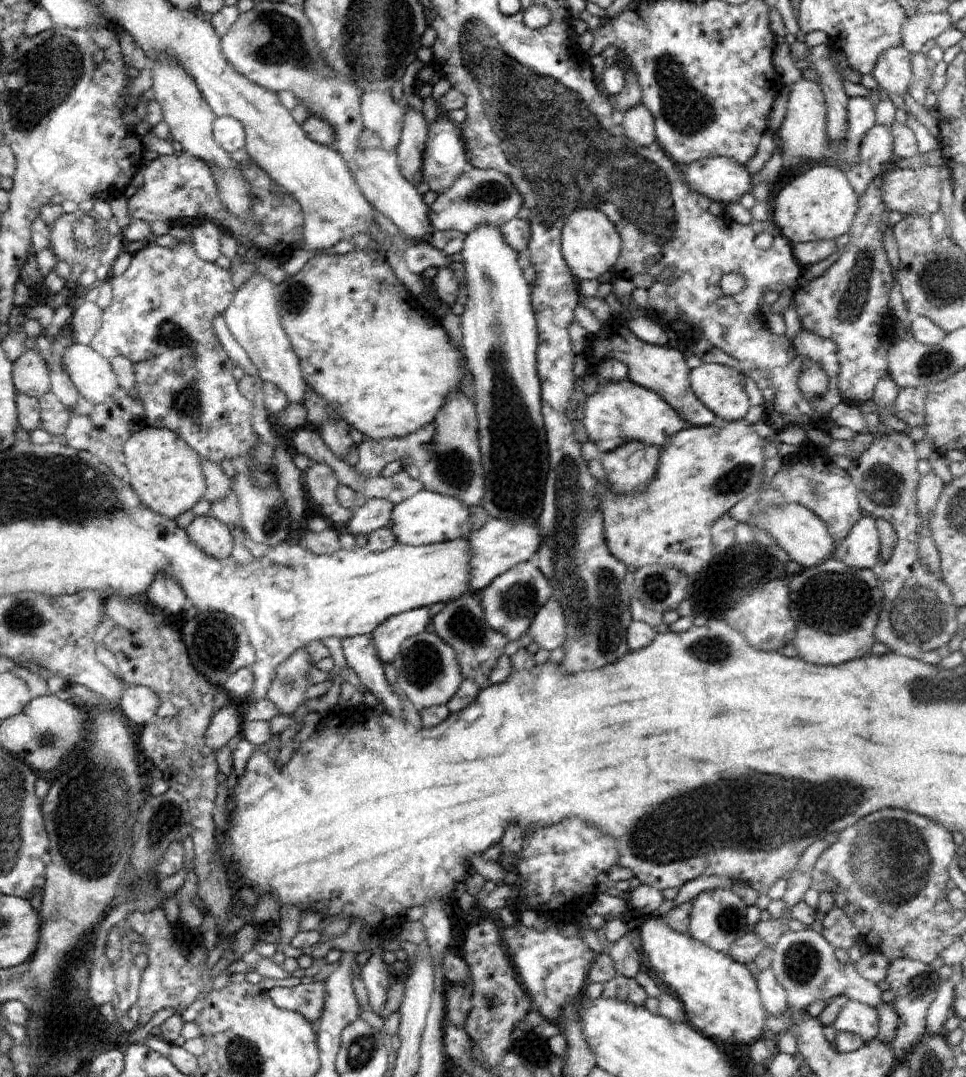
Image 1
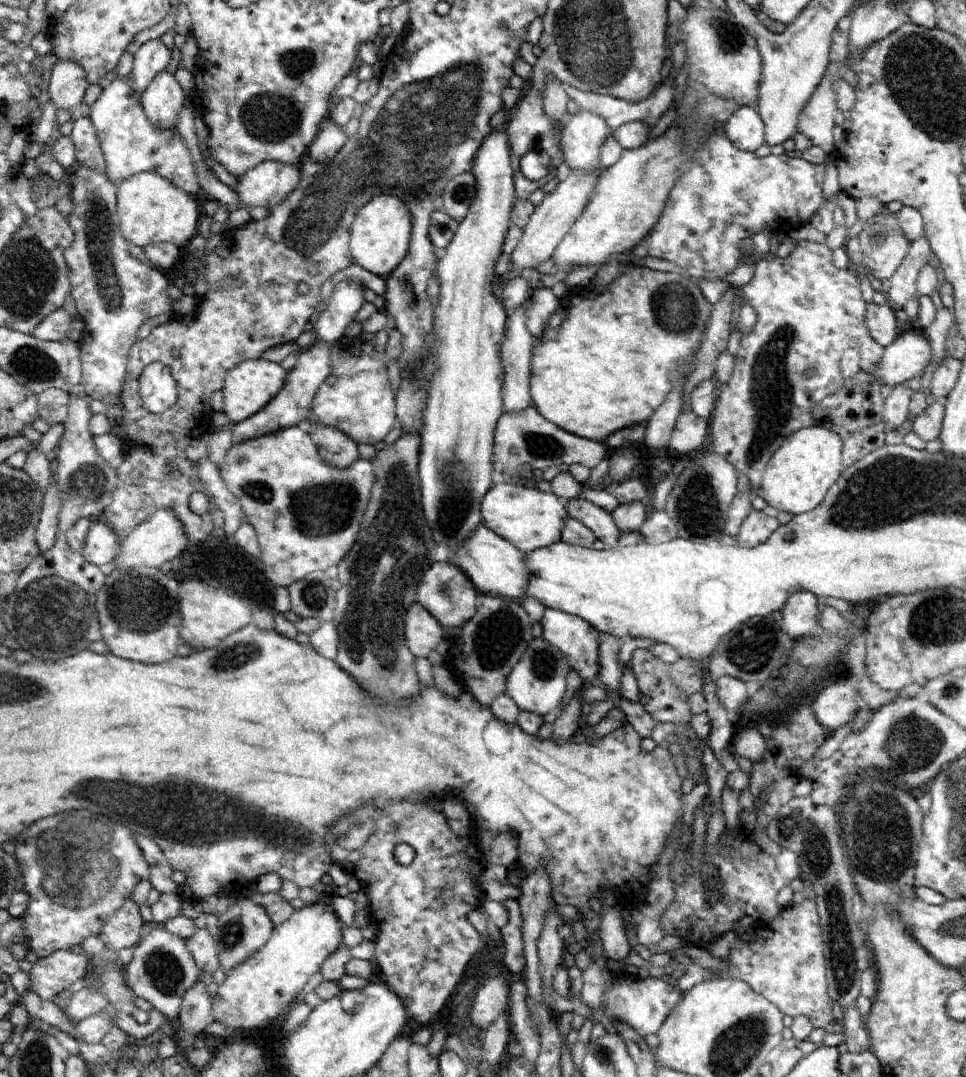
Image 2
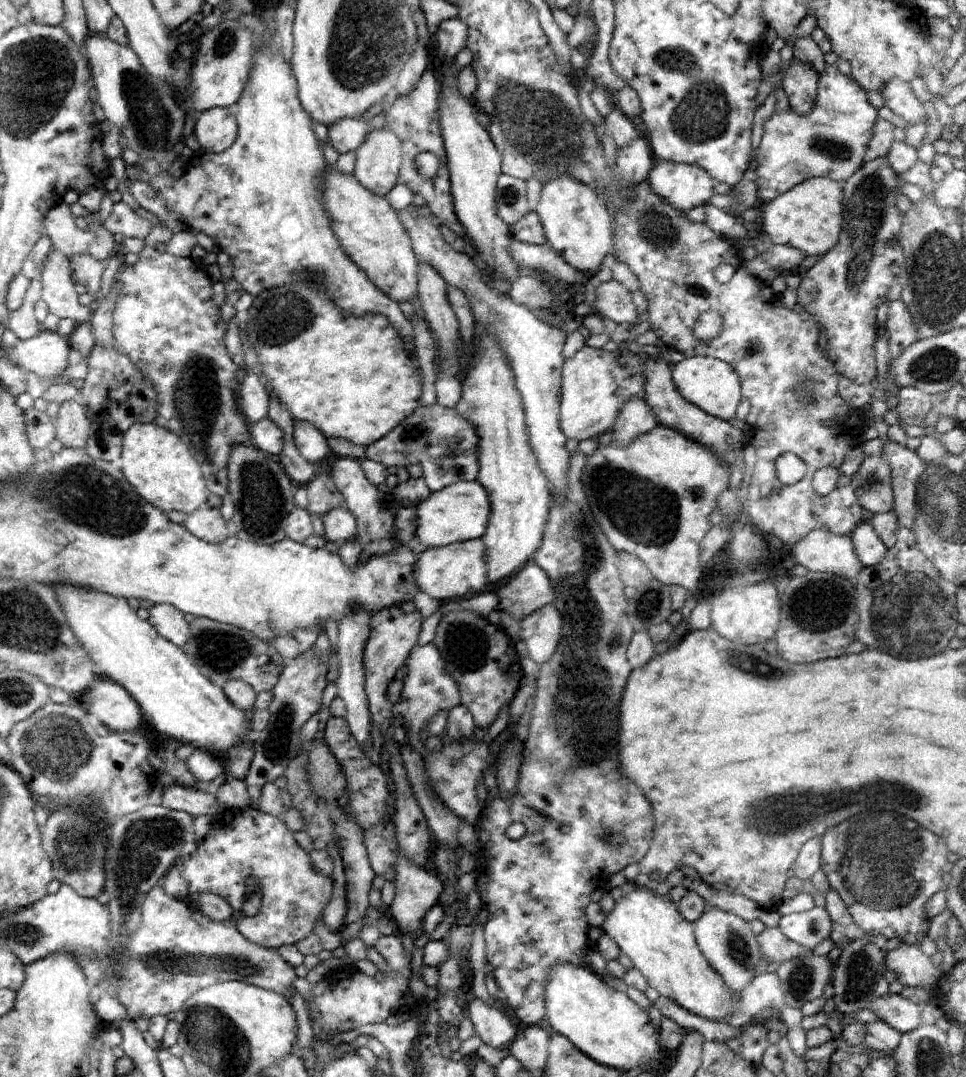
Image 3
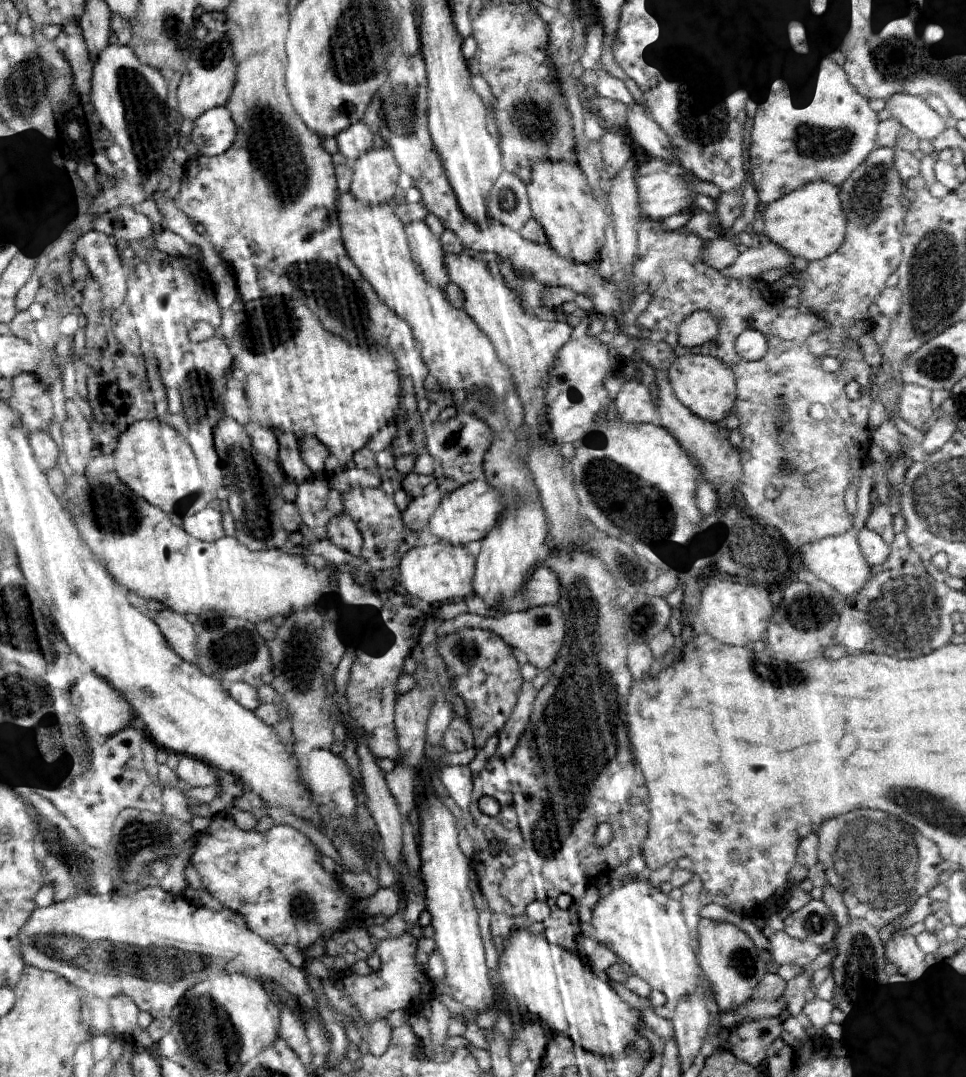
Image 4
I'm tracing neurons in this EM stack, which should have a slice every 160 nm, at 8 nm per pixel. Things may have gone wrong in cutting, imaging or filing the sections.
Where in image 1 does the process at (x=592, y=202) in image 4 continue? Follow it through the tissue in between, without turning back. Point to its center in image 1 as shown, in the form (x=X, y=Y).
(x=591, y=245)

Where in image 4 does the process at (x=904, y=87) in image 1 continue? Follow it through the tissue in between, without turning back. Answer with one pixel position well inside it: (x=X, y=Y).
(x=914, y=115)

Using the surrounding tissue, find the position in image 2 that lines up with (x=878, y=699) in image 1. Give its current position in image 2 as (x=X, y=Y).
(x=87, y=699)

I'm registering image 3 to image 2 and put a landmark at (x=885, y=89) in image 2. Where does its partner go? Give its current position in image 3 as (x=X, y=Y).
(x=80, y=89)

